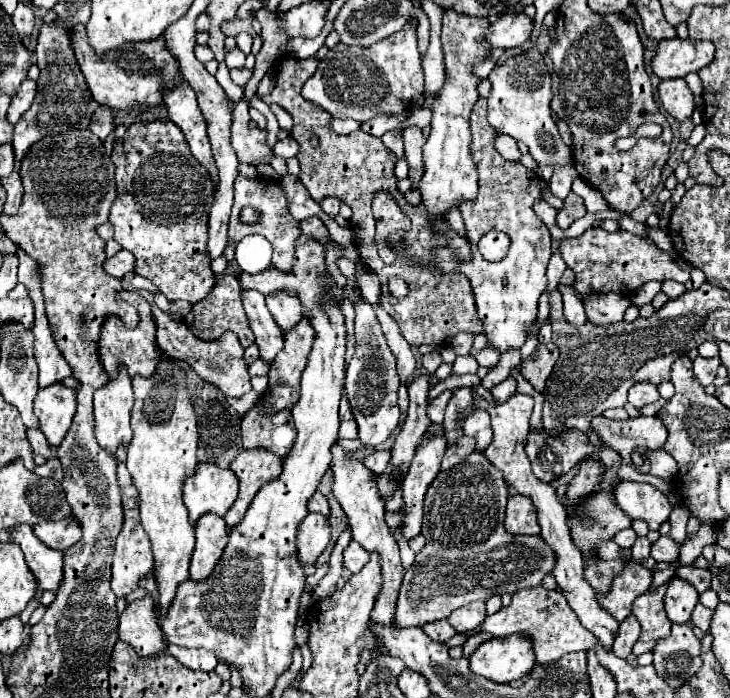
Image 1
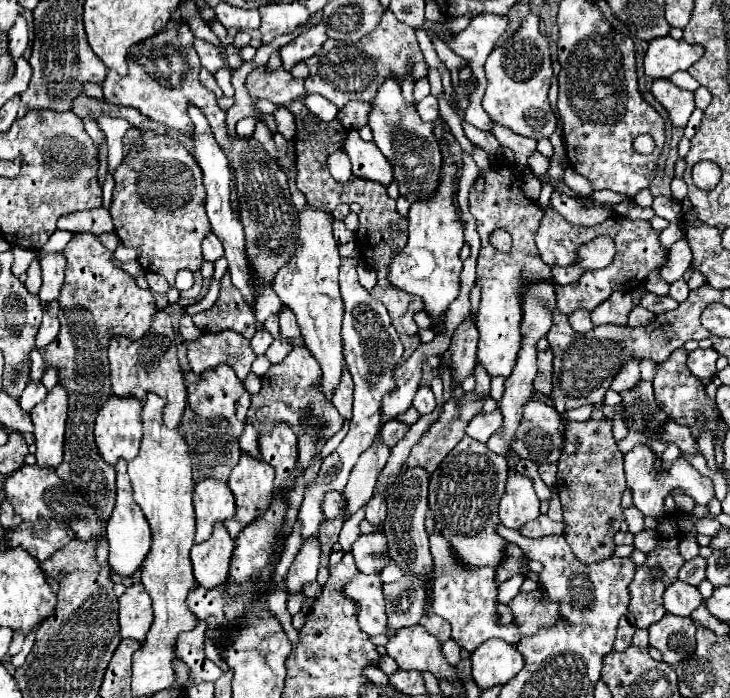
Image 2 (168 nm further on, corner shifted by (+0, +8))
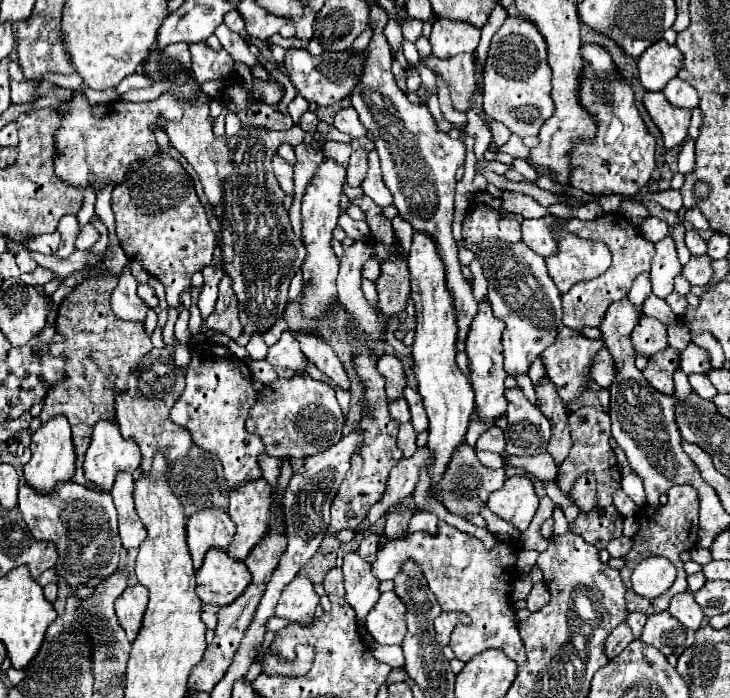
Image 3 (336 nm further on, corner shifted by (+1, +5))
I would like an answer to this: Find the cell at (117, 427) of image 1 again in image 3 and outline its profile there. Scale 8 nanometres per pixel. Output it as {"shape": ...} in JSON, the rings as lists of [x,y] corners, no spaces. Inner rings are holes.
{"shape":[[[98,421],[92,431],[90,447],[84,455],[84,475],[102,491],[110,491],[118,471],[136,471],[140,449],[134,439],[124,439],[116,421]]]}

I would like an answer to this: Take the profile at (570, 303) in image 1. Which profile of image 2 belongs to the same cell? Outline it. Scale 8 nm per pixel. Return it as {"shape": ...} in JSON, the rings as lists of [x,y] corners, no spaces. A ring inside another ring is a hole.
{"shape":[[[577,310],[577,312],[573,312],[573,314],[569,316],[569,322],[571,322],[573,330],[577,330],[577,332],[587,332],[589,328],[593,328],[593,322],[591,322],[587,310]]]}

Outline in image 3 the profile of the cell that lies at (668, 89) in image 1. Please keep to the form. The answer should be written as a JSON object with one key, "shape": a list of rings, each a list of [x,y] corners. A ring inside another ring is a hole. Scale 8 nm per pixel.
{"shape":[[[648,91],[644,95],[644,105],[662,131],[664,147],[670,149],[674,145],[682,145],[690,127],[690,109],[678,109],[670,105],[662,91]]]}

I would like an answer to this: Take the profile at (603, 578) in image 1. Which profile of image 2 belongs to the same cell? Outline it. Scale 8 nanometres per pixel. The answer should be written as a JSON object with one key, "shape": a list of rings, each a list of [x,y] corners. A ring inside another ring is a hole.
{"shape":[[[589,418],[585,422],[567,420],[565,434],[565,452],[559,458],[557,472],[557,490],[563,504],[565,524],[563,536],[571,544],[575,556],[585,564],[591,564],[611,558],[615,548],[613,536],[623,522],[621,496],[627,488],[623,474],[623,454],[613,440],[609,418]]]}

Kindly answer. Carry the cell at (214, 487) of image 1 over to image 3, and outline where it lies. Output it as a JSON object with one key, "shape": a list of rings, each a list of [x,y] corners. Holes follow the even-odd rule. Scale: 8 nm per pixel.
{"shape":[[[206,507],[196,511],[188,519],[186,527],[186,539],[188,539],[188,549],[194,561],[194,567],[202,565],[202,557],[206,549],[210,547],[222,547],[230,545],[232,537],[236,533],[236,525],[222,507]]]}

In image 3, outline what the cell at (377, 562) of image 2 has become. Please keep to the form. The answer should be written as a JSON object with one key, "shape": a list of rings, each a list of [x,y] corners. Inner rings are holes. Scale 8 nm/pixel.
{"shape":[[[440,521],[434,535],[418,531],[408,539],[386,541],[384,545],[378,545],[378,553],[372,563],[372,575],[380,581],[394,579],[402,561],[408,557],[422,567],[442,611],[460,611],[472,617],[470,625],[458,625],[450,635],[450,647],[460,661],[470,661],[474,655],[490,647],[498,647],[504,649],[504,653],[518,665],[524,663],[526,653],[510,605],[512,581],[516,579],[516,547],[500,543],[488,551],[476,537]]]}

